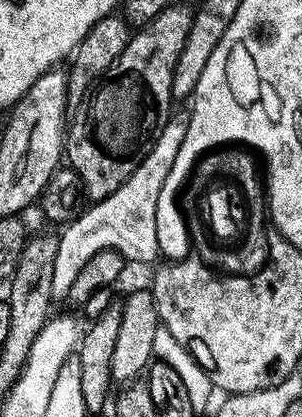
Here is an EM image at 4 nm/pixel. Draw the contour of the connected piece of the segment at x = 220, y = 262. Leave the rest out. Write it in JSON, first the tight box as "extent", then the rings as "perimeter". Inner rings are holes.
{"extent":[182,141,267,274],"perimeter":[[[233,141],[230,144],[225,144],[218,148],[211,148],[204,155],[199,156],[196,164],[192,168],[192,174],[187,181],[186,187],[182,192],[182,215],[184,218],[184,225],[188,227],[188,238],[191,247],[194,249],[195,255],[203,260],[205,264],[211,266],[213,269],[219,270],[224,274],[248,274],[257,267],[258,261],[261,259],[262,253],[266,248],[266,227],[264,228],[264,220],[266,224],[266,188],[262,183],[262,177],[265,175],[267,169],[266,158],[261,155],[256,148],[249,144],[244,144],[240,141]]]}

